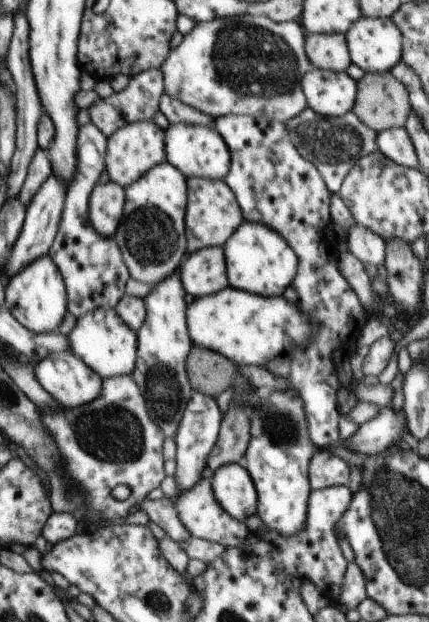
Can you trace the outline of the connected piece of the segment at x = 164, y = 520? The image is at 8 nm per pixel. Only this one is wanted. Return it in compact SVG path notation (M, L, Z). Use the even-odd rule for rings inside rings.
M166 496L157 500L144 498L138 507L148 515L149 521L154 521L164 529L167 537L175 542L186 541L191 537L190 532L182 525L172 499Z

